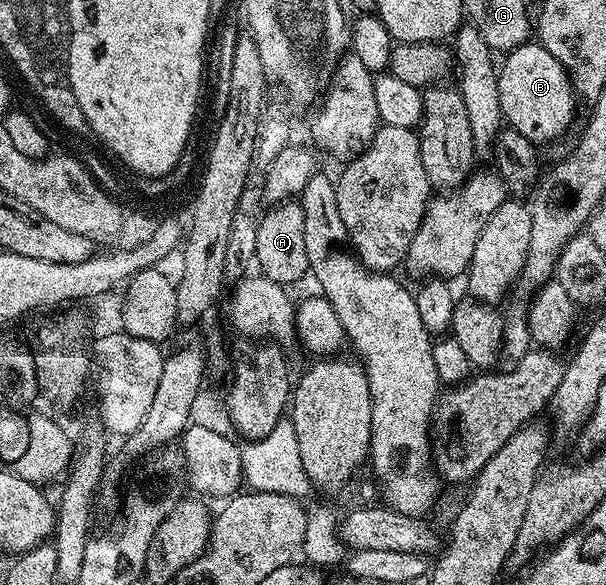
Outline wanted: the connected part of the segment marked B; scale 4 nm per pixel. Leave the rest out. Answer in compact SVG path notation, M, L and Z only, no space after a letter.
M539 43L507 50L505 57L504 62L499 62L496 78L503 120L533 143L554 140L569 127L578 102L568 70Z

